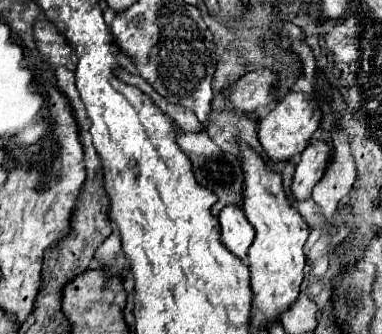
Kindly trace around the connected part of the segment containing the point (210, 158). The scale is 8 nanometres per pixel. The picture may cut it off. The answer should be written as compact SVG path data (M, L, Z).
M217 151L213 155L191 155L195 177L201 185L211 189L219 201L211 207L211 213L217 217L225 205L243 207L243 169L241 161L231 155Z

